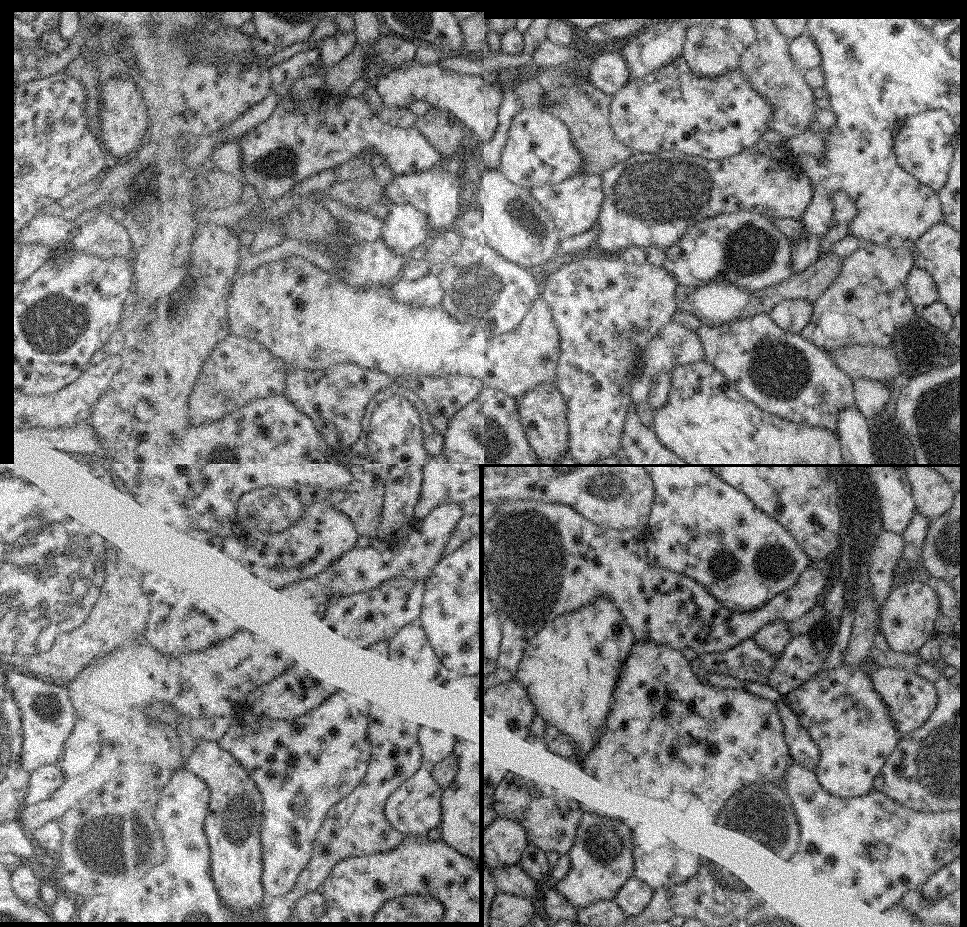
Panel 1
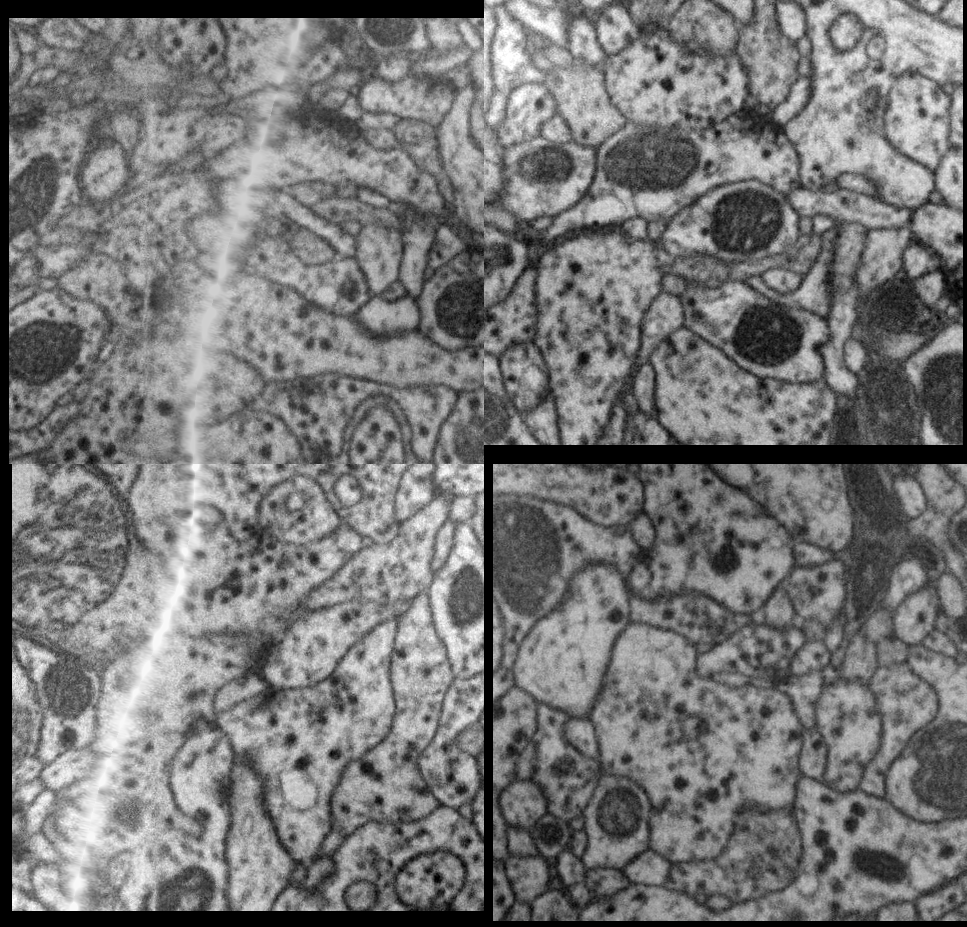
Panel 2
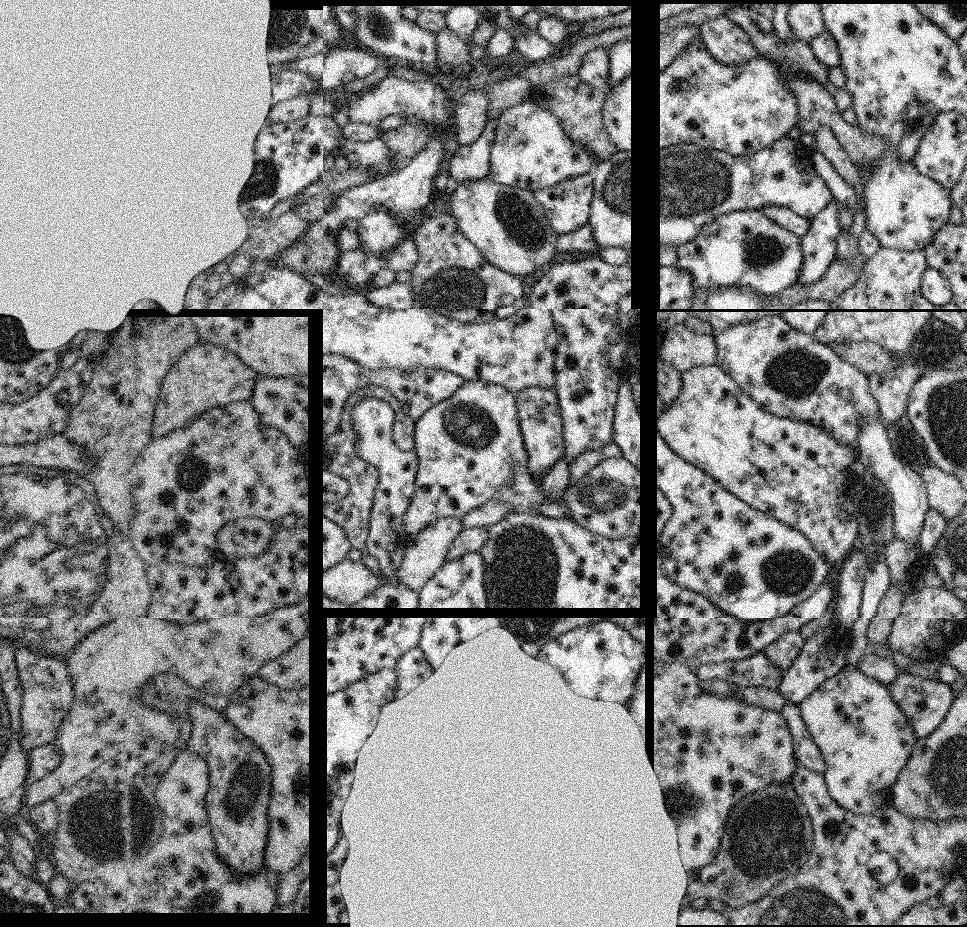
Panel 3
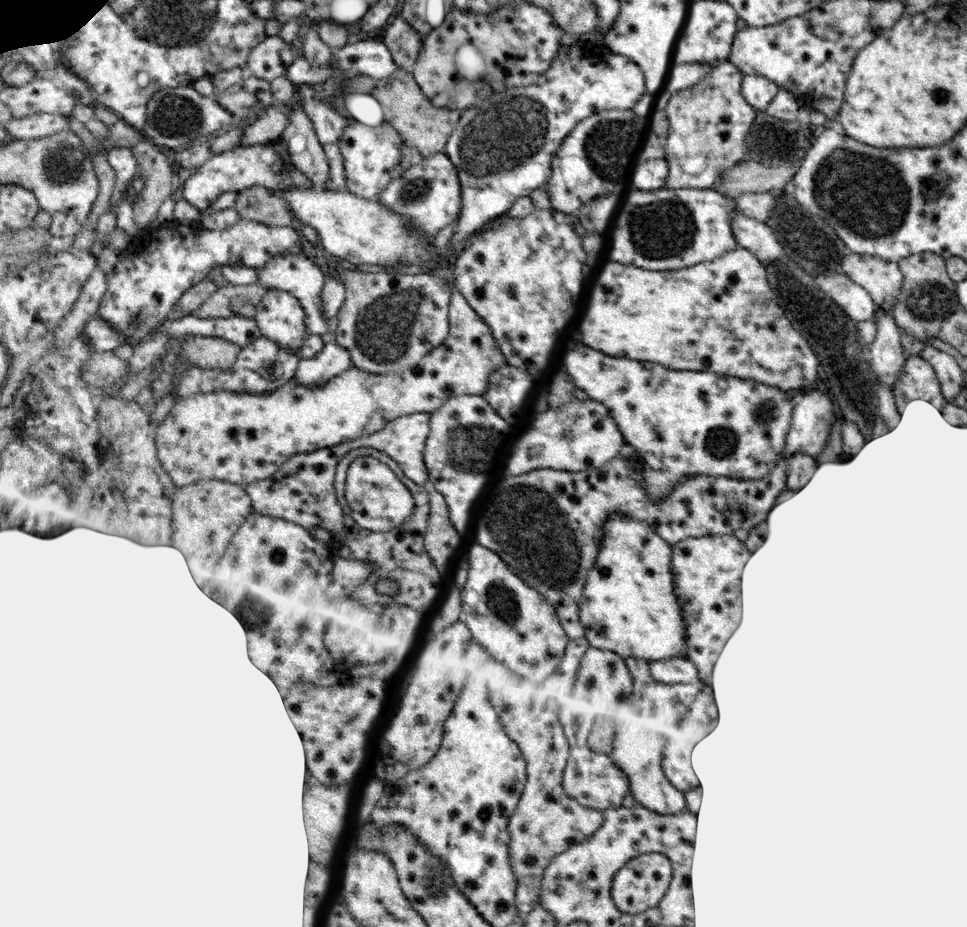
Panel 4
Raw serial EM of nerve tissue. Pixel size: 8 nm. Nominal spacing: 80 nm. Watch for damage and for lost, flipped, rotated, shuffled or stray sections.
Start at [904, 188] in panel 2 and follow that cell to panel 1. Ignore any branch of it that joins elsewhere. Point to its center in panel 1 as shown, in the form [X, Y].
[880, 66]

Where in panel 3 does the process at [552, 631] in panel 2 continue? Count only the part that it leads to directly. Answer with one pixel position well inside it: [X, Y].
[584, 681]

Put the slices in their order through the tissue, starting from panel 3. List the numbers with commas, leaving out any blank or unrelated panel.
3, 1, 4, 2

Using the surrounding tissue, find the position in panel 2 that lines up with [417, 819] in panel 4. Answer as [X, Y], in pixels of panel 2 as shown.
[278, 729]

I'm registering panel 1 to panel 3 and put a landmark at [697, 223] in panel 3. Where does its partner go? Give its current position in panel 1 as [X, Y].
[683, 224]

